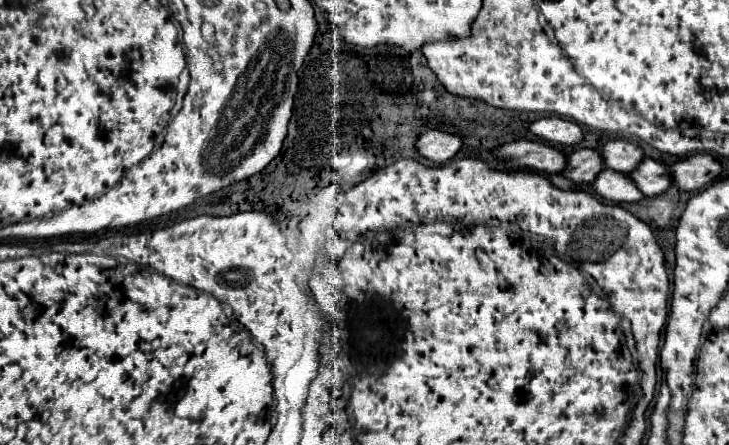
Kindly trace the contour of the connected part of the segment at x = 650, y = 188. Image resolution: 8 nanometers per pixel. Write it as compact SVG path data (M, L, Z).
M645 157L641 161L641 165L631 173L631 179L637 183L637 187L647 197L657 197L673 185L673 179L669 175L669 167L661 161L651 159L651 157Z

